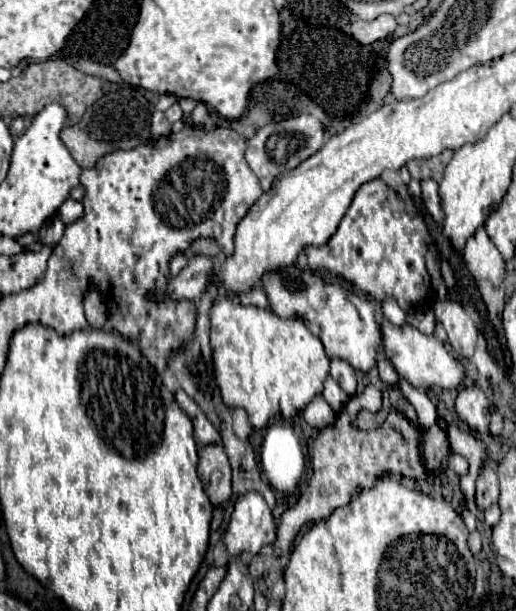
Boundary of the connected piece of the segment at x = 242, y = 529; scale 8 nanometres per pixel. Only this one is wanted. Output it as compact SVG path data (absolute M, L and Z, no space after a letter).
M257 492L243 494L235 504L235 512L225 532L229 556L239 552L257 554L261 548L271 546L275 538L277 524L263 496Z

